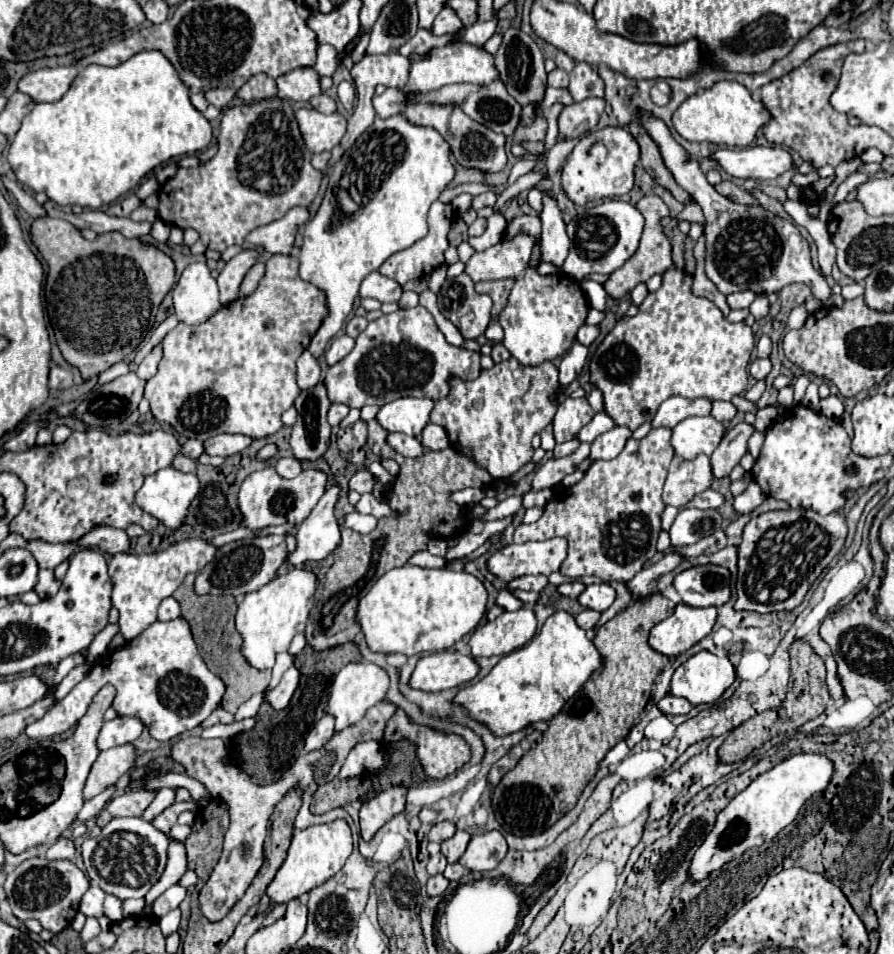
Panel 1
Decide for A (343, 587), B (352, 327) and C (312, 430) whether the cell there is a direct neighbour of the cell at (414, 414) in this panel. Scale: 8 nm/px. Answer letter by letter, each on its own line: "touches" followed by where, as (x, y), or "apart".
A: touches (381, 425)
B: apart
C: apart

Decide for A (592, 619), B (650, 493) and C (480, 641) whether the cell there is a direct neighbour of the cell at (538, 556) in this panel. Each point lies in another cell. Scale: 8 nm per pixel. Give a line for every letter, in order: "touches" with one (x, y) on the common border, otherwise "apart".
A: apart
B: touches (548, 539)
C: apart

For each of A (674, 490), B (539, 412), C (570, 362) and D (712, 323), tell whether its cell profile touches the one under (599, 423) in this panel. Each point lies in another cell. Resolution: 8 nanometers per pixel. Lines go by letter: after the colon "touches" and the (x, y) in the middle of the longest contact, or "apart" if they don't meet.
A: apart
B: apart
C: apart
D: touches (609, 416)

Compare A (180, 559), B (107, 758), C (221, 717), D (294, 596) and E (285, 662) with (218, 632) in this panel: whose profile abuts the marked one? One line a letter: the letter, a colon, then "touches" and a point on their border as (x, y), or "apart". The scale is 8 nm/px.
A: touches (182, 581)
B: apart
C: touches (226, 710)
D: touches (242, 642)
E: touches (270, 678)

